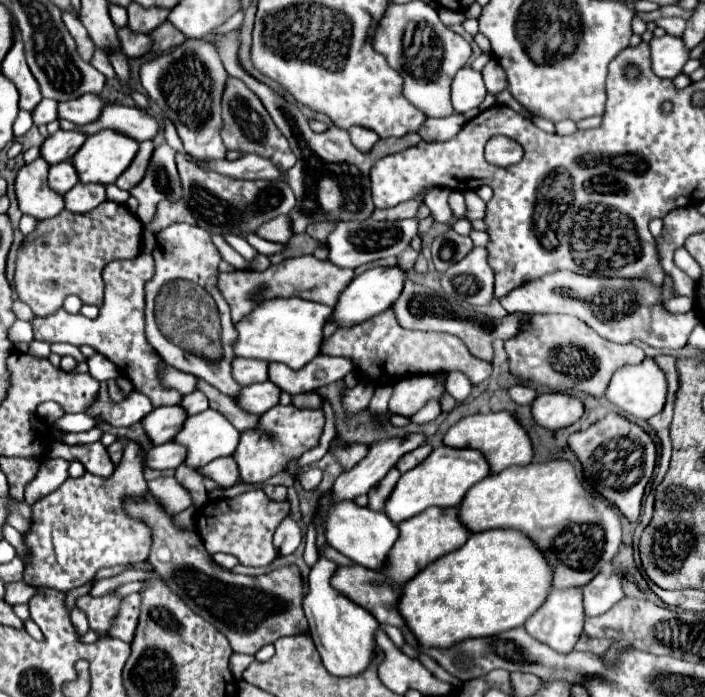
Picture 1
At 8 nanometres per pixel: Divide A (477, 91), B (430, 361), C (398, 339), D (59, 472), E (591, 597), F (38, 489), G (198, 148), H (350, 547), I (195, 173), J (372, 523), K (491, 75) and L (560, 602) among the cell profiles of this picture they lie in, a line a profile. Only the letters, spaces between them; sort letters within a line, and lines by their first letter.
A
B C
D F
E
G
H J
I
K
L

